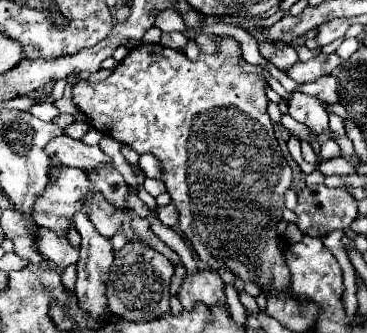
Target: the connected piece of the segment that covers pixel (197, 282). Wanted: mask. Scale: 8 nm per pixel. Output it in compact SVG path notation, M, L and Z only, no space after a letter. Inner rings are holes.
M215 271L187 273L177 297L185 309L191 309L197 301L213 307L217 301L225 301L223 281Z

